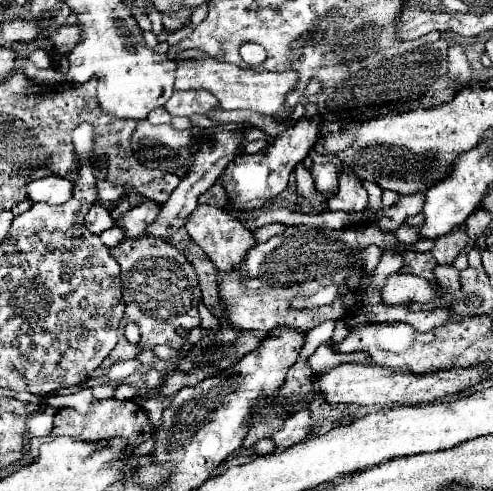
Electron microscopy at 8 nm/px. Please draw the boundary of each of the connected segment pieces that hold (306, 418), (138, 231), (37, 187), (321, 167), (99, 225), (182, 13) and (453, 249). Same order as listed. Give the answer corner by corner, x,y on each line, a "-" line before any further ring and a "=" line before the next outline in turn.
304,409
304,411
290,415
284,421
282,429
278,433
274,433
270,439
274,441
274,445
278,449
284,449
284,447
296,445
298,441
304,441
308,433
310,433
310,413
=
144,201
142,205
126,211
124,215
120,215
116,219
116,227
120,227
124,231
124,237
126,239
138,239
138,237
144,237
146,235
146,227
156,219
158,215
158,209
160,205
158,203
150,203
150,201
=
50,175
44,179
30,181
26,185
26,193
34,203
44,201
48,205
60,205
70,199
70,185
72,181
58,177
58,175
=
314,163
310,169
312,177
314,177
314,185
316,191
322,193
326,199
330,199
336,189
338,189
338,173
336,167
332,163
=
94,203
86,215
86,229
92,231
94,235
98,235
110,227
114,227
114,219
100,203
=
178,9
178,11
172,11
172,13
164,13
164,15
162,15
162,21
164,21
164,25
166,25
168,31
176,31
176,29
180,29
190,17
192,17
192,9
=
462,225
462,227
456,229
454,233
448,233
448,235
438,237
438,239
434,241
434,247
432,247
430,253
432,253
432,257
434,257
438,263
452,263
468,241
470,241
468,229
466,229
466,225

